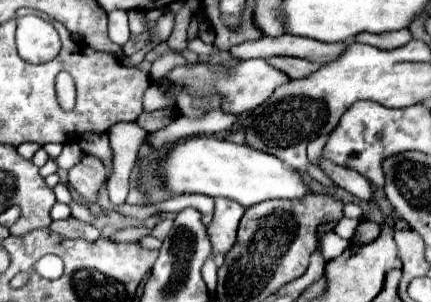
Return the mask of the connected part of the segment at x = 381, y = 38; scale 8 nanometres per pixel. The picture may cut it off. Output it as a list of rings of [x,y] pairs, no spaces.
[[[396,30],[396,32],[382,32],[382,34],[362,32],[354,40],[360,44],[370,44],[370,46],[382,48],[382,50],[394,50],[394,48],[408,44],[412,40],[412,34],[410,34],[410,30]]]

